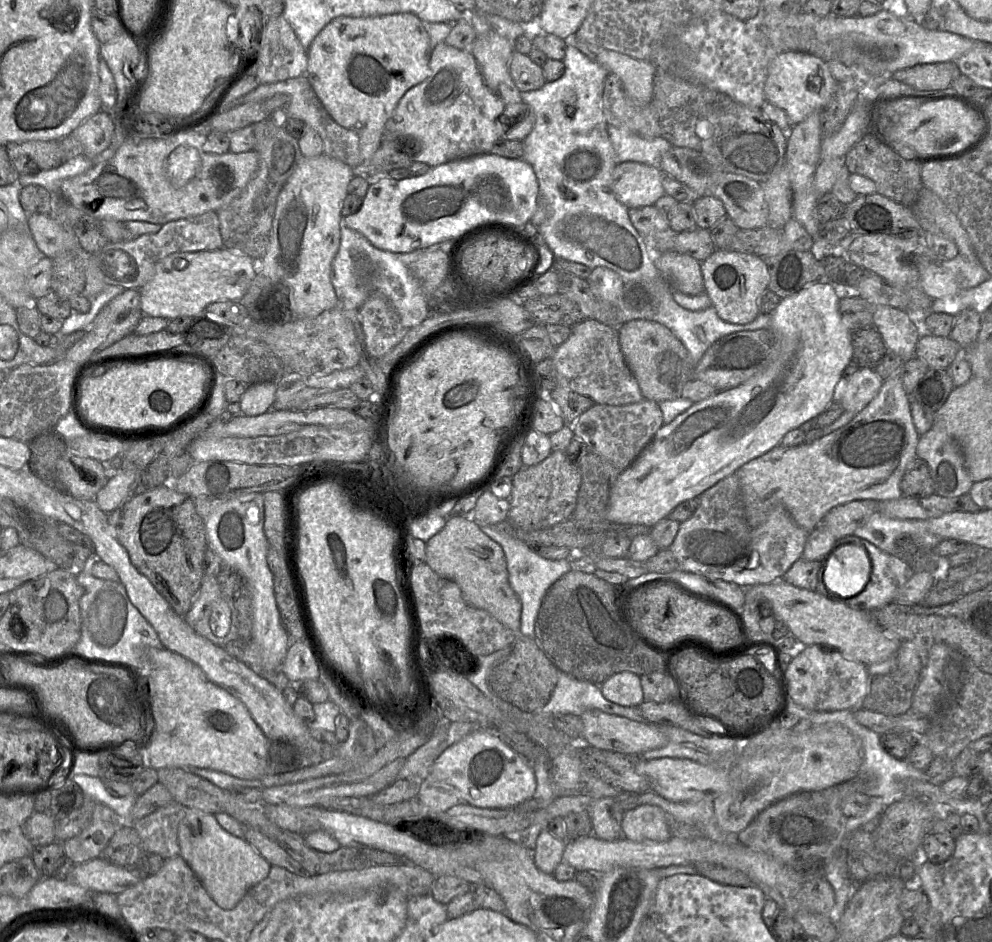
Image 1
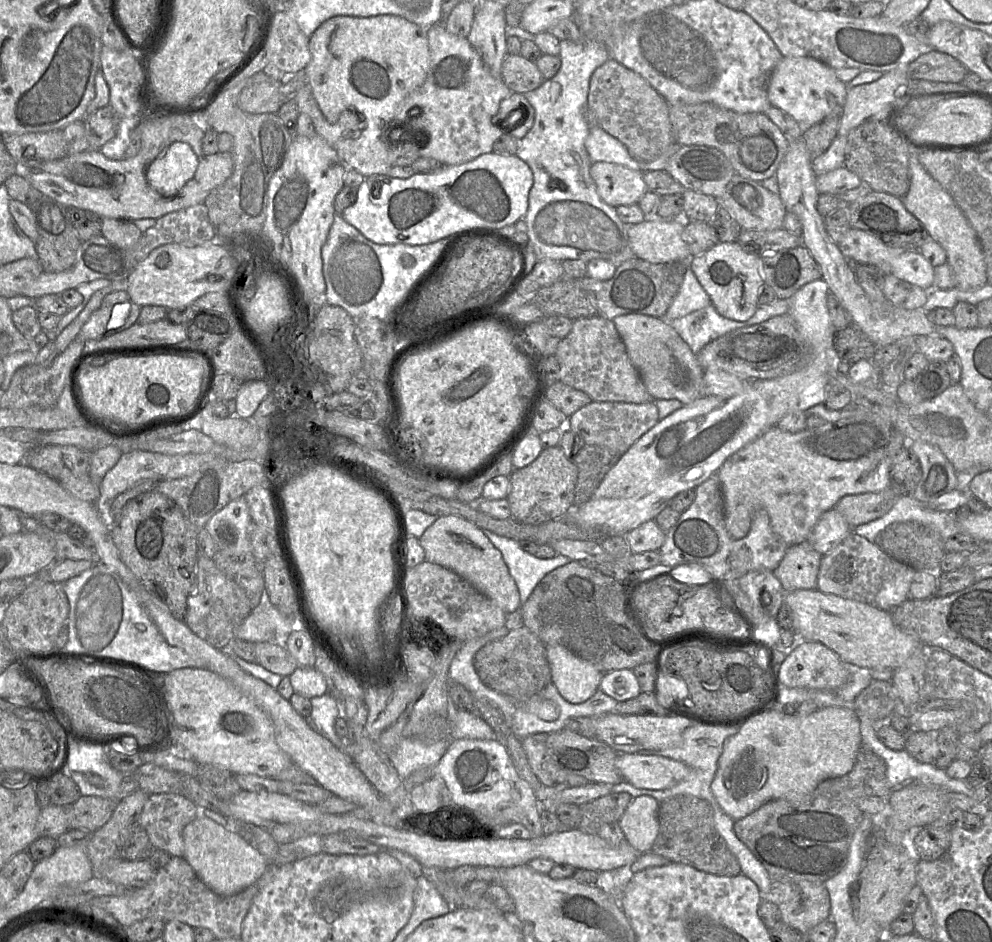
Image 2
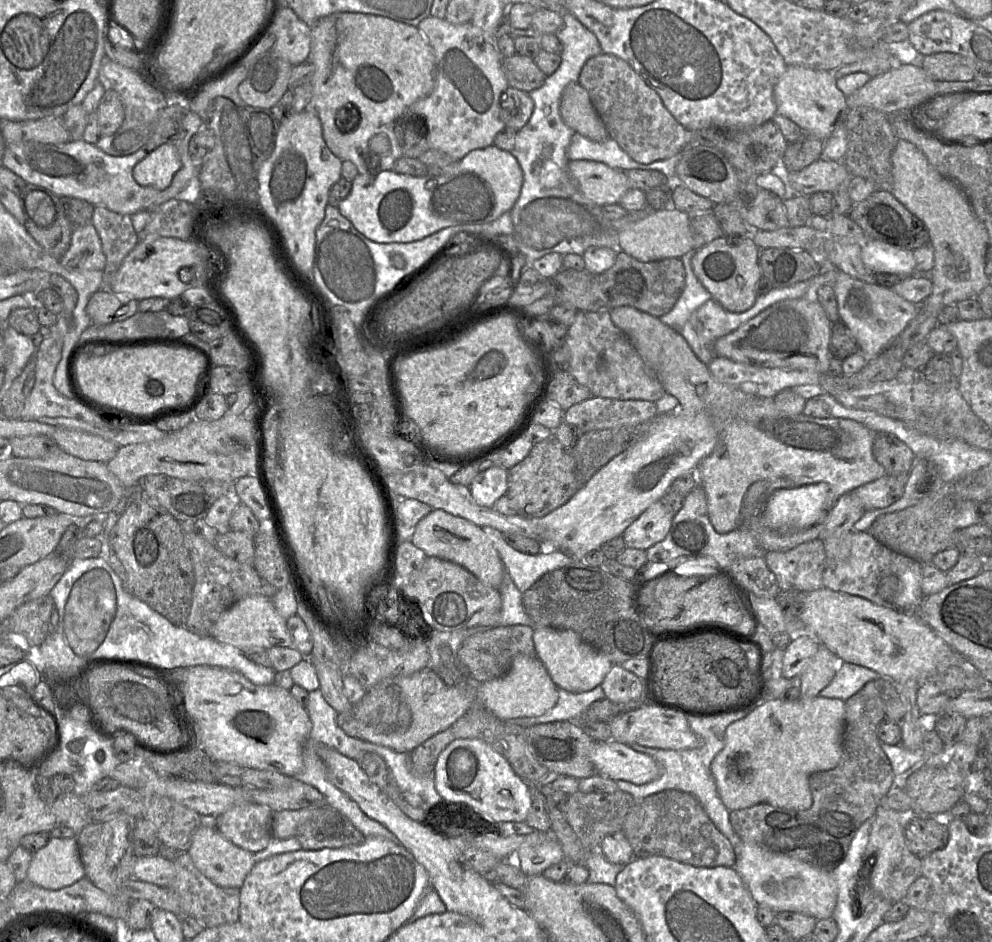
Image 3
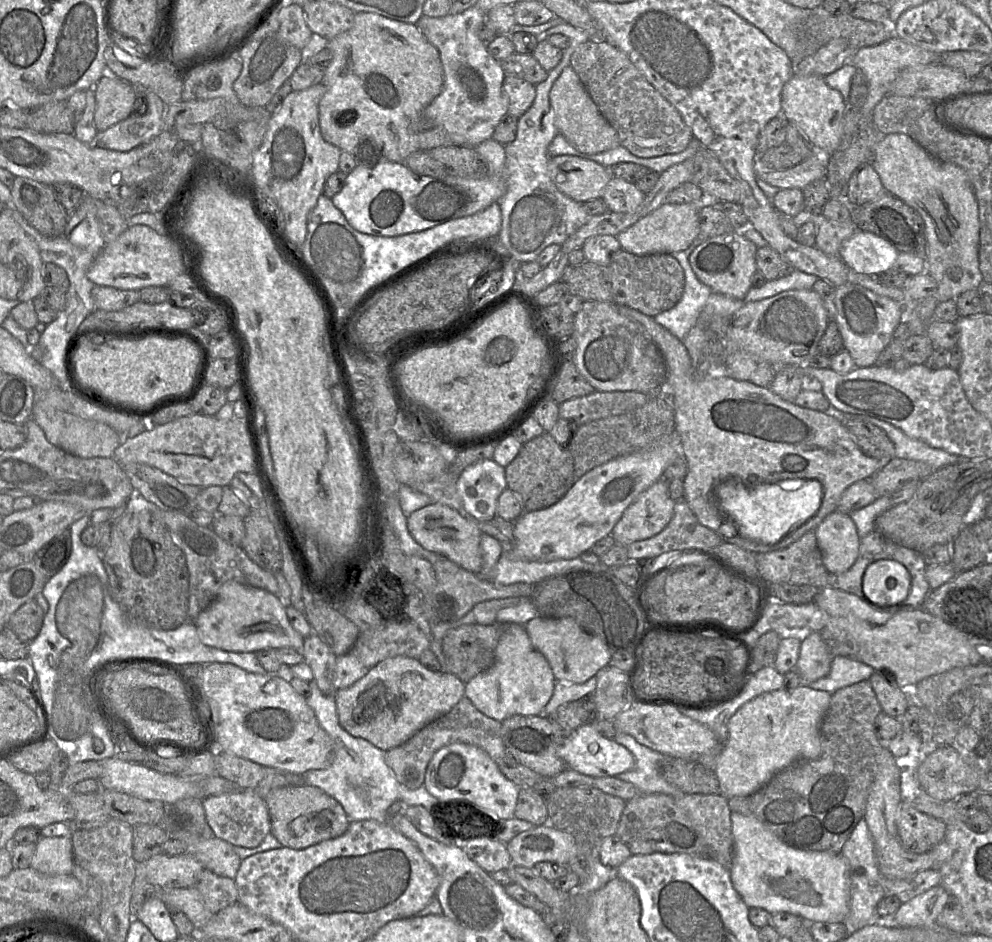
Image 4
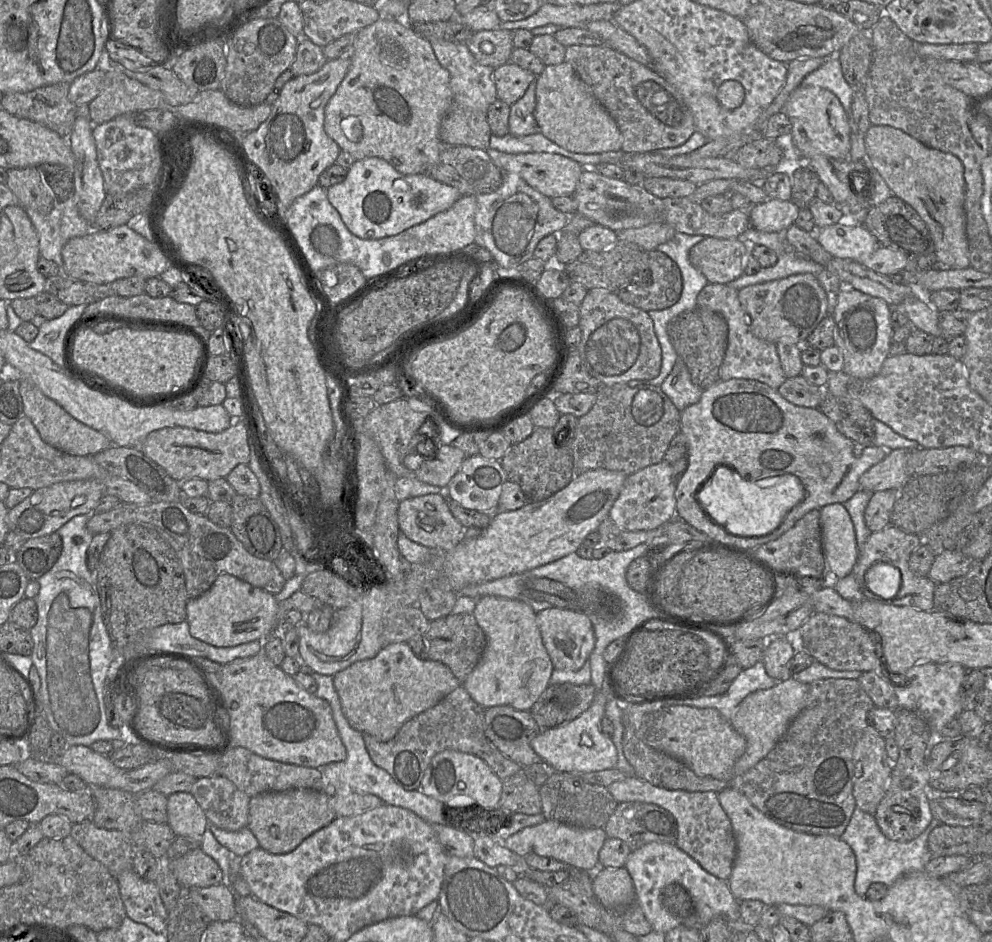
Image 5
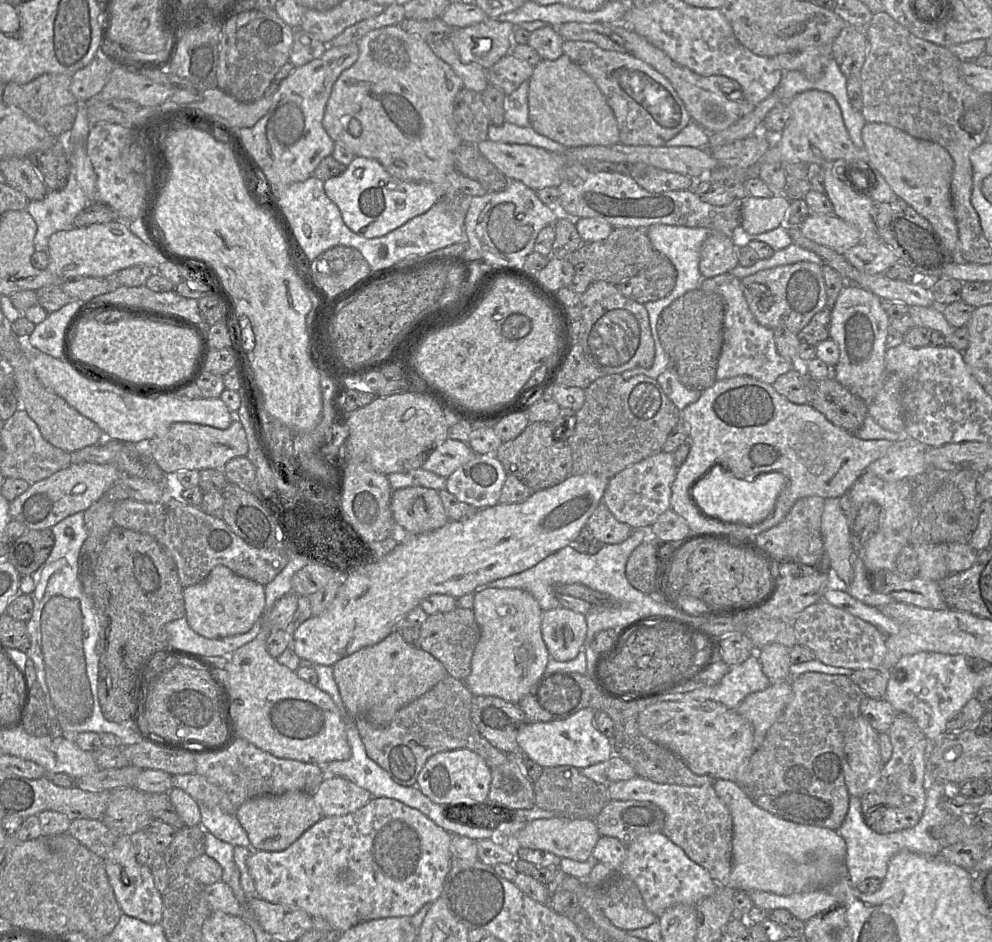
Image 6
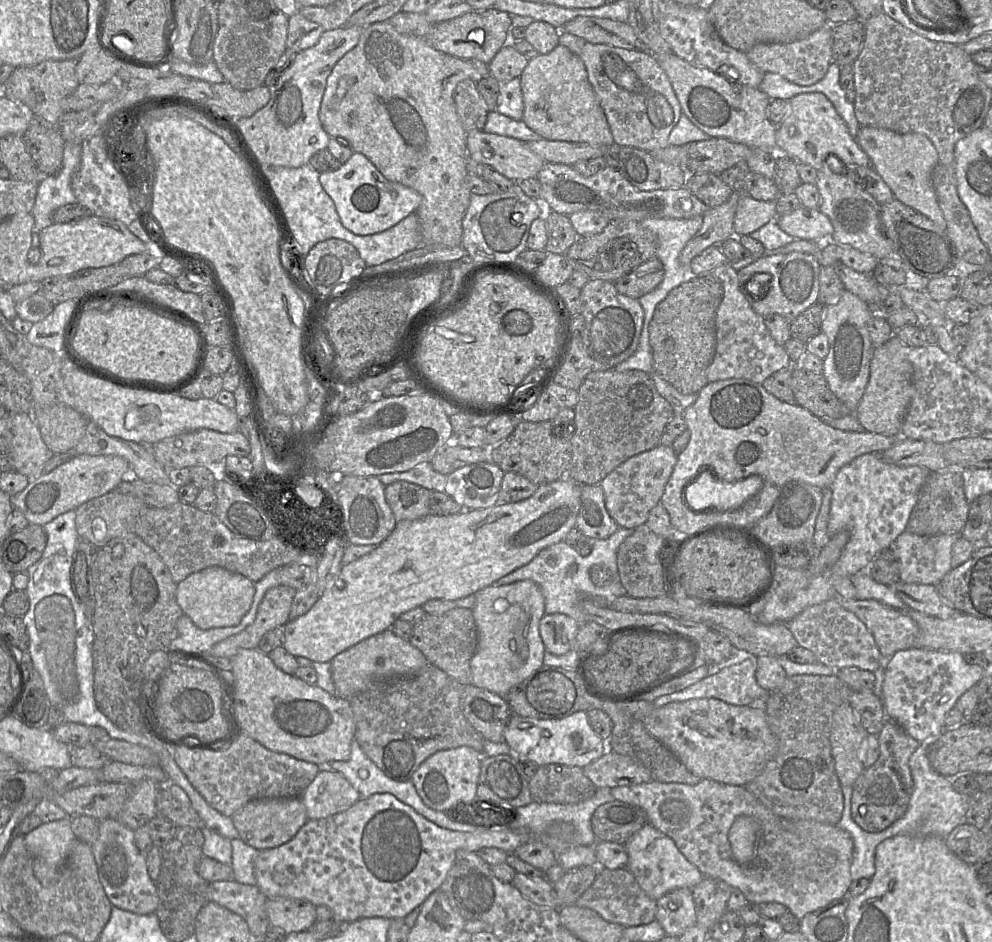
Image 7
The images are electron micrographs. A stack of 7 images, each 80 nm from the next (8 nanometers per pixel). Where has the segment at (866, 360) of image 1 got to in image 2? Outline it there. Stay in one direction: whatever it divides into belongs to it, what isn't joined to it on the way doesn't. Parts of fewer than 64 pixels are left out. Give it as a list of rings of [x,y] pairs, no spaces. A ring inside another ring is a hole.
[[[853,325],[836,331],[834,349],[838,358],[850,365],[863,359],[871,360],[877,351],[871,339]]]

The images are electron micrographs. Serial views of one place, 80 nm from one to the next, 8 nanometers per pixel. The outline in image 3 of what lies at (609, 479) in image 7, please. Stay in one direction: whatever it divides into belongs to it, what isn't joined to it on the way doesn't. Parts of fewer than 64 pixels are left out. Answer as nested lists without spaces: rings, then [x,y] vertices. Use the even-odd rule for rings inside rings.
[[[662,500],[648,507],[622,534],[626,546],[647,550],[668,534],[673,516]]]

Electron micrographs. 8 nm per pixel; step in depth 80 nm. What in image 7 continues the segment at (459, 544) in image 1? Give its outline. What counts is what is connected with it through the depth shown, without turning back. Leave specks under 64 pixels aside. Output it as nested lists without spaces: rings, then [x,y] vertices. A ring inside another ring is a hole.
[[[407,481],[385,487],[385,498],[397,522],[423,518],[430,512],[430,490]]]

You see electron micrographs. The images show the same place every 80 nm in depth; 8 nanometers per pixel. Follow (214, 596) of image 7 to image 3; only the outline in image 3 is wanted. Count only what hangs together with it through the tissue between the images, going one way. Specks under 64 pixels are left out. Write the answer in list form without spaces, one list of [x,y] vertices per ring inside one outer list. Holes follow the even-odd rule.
[[[262,595],[247,597],[233,604],[214,623],[209,636],[241,651],[248,648],[293,647],[286,620],[278,614],[272,599]]]

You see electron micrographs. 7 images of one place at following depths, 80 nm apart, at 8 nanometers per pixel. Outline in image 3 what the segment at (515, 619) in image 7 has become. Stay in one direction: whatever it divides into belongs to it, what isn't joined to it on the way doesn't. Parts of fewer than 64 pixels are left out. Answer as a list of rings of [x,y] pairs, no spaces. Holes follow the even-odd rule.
[[[517,654],[504,675],[478,685],[474,699],[476,705],[481,705],[496,718],[507,721],[544,714],[556,705],[557,691],[558,687],[537,656]]]

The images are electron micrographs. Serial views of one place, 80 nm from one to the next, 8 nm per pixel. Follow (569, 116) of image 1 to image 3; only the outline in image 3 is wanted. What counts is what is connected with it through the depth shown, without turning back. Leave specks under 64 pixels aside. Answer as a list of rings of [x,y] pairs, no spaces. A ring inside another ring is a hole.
[[[567,11],[563,15],[563,25],[554,35],[562,44],[561,63],[553,74],[545,78],[541,87],[529,92],[534,101],[534,110],[527,124],[516,133],[514,148],[510,151],[523,171],[519,198],[509,211],[513,236],[519,251],[530,263],[549,253],[583,256],[590,247],[621,251],[619,231],[613,226],[612,220],[604,216],[602,206],[581,193],[568,171],[570,160],[567,149],[574,132],[560,115],[560,101],[565,87],[578,82],[585,63],[603,51],[594,33]]]

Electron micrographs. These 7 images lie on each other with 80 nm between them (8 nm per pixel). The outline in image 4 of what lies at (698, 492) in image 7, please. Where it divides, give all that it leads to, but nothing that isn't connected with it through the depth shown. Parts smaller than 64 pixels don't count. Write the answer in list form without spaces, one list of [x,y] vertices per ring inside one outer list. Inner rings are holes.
[[[727,479],[715,489],[715,499],[722,518],[734,524],[738,536],[767,544],[778,543],[792,529],[811,519],[821,506],[823,494],[820,482],[803,479],[751,485],[737,479]]]

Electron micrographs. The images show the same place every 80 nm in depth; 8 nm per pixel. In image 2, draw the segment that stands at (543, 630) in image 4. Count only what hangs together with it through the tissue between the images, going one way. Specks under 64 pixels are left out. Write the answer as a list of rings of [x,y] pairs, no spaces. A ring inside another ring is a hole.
[[[546,645],[545,650],[552,683],[567,701],[584,702],[599,689],[604,673],[593,664],[561,645]]]

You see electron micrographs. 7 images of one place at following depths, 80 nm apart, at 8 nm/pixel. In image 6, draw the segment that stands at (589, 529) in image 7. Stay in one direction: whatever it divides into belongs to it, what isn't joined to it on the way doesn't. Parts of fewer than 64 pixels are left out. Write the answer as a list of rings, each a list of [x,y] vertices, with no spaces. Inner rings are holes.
[[[603,502],[589,517],[586,527],[590,529],[594,538],[603,544],[622,543],[633,531],[630,526],[619,522]]]

